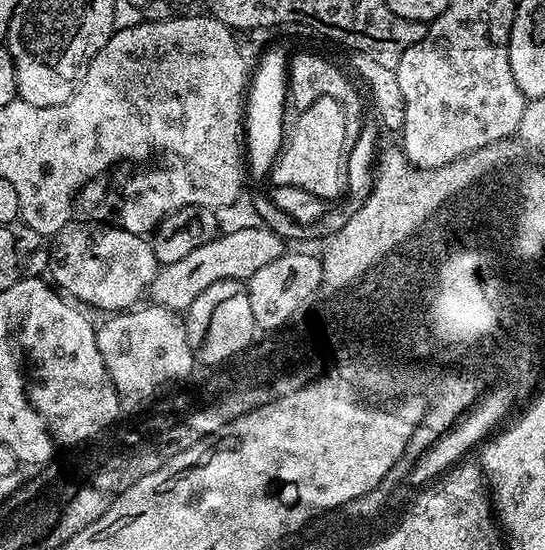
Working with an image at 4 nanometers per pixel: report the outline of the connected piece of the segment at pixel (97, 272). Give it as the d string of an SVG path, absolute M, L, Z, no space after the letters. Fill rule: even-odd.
M69 222L52 238L49 277L59 291L65 292L83 307L95 306L105 312L137 307L154 282L158 269L153 245L143 235L133 234L119 226Z

